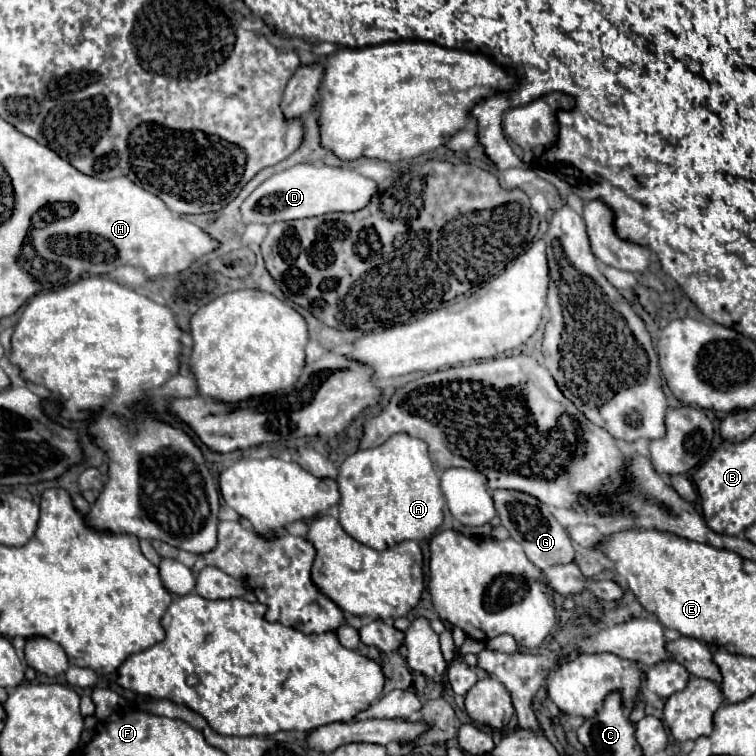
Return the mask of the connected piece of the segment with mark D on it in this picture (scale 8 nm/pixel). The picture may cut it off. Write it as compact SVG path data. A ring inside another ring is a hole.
M295 164L279 174L273 174L259 184L249 198L241 204L241 216L245 224L275 224L295 218L311 218L327 212L355 212L361 210L377 184L349 168L333 168L325 164Z

